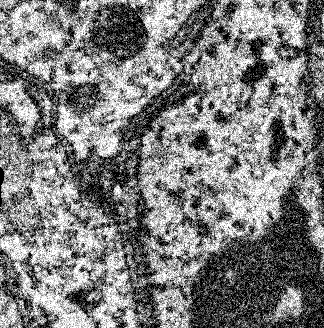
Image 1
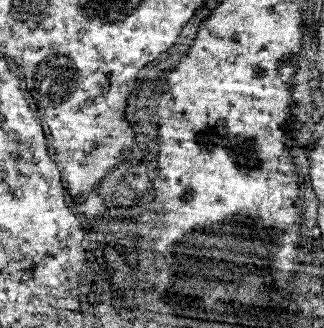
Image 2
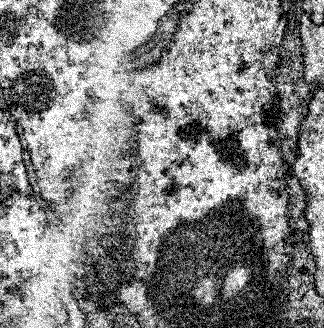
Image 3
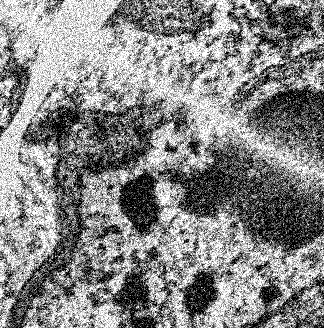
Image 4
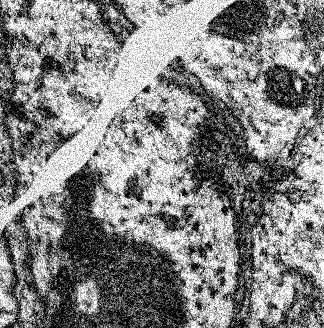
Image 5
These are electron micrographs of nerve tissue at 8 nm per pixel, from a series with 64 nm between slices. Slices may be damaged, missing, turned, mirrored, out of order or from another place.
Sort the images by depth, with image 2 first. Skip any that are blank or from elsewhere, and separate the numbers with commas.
2, 3, 5, 1, 4

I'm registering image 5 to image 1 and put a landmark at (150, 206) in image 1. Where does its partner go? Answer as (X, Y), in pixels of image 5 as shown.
(220, 192)

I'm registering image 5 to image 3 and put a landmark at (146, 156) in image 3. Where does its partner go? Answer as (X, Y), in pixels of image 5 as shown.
(177, 177)

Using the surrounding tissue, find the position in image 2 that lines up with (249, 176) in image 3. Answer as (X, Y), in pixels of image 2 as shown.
(264, 184)

